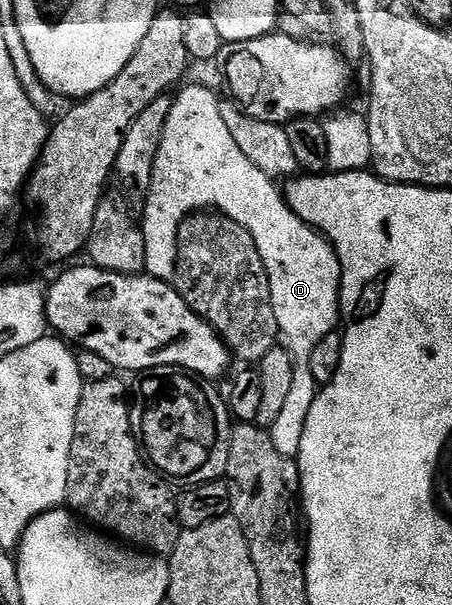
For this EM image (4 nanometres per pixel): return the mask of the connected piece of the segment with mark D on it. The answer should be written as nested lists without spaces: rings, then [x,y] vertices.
[[[190,85],[174,97],[156,155],[150,195],[144,201],[146,218],[140,221],[146,237],[146,273],[157,281],[169,282],[173,278],[178,258],[178,228],[192,213],[217,211],[252,235],[268,275],[278,341],[294,361],[292,391],[276,423],[268,426],[268,432],[276,451],[294,459],[300,451],[300,439],[304,439],[308,411],[312,411],[314,398],[320,392],[310,374],[308,359],[312,347],[324,335],[335,332],[340,321],[338,290],[342,266],[325,236],[301,221],[287,205],[283,190],[279,186],[277,189],[272,178],[236,147],[224,124],[224,115],[220,115],[222,104],[212,90],[202,85]]]

